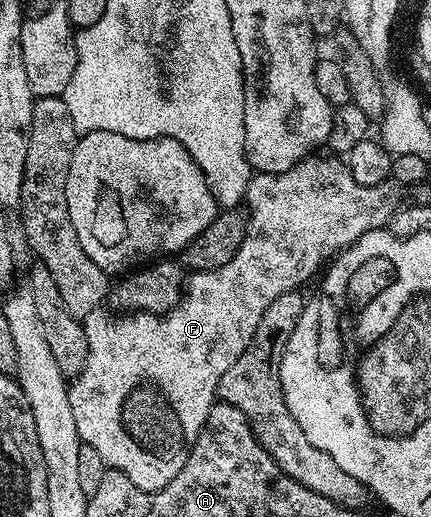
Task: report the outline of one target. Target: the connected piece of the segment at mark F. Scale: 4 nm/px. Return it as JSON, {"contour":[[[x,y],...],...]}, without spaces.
{"contour":[[[332,154],[320,155],[307,156],[294,166],[290,166],[285,172],[256,172],[253,175],[252,181],[248,183],[246,193],[248,229],[246,230],[246,238],[242,238],[242,246],[238,246],[238,254],[234,254],[234,258],[230,258],[230,262],[226,262],[226,266],[216,268],[212,272],[191,273],[188,278],[190,279],[189,282],[188,279],[186,282],[186,291],[181,295],[179,304],[170,309],[168,313],[133,312],[121,315],[119,317],[121,320],[116,320],[117,313],[115,311],[101,306],[95,308],[89,316],[83,317],[82,323],[88,343],[88,357],[79,376],[68,384],[70,410],[74,410],[74,426],[80,435],[80,443],[94,446],[94,450],[98,450],[98,455],[102,457],[104,465],[108,468],[117,468],[122,474],[126,474],[126,478],[130,478],[130,482],[134,482],[134,486],[138,486],[138,490],[146,490],[147,492],[162,490],[176,477],[178,470],[182,470],[194,442],[204,428],[212,405],[217,403],[220,383],[226,370],[230,370],[230,366],[234,366],[234,362],[238,362],[238,358],[242,358],[246,346],[250,346],[254,334],[260,328],[266,310],[270,310],[270,302],[282,298],[282,294],[297,291],[299,286],[304,286],[300,284],[306,283],[318,268],[323,269],[333,257],[343,252],[345,248],[349,248],[355,240],[362,238],[367,232],[384,228],[390,222],[392,215],[405,205],[406,186],[404,184],[388,177],[378,186],[362,186],[362,182],[354,182],[354,174],[350,174],[348,165],[343,159]]]}

